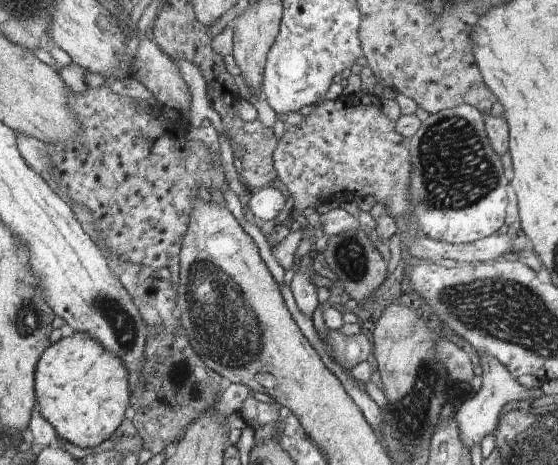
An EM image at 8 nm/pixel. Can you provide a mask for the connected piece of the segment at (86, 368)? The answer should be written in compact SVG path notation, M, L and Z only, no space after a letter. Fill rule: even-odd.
M74 332L71 336L61 338L43 353L35 369L35 393L39 393L41 415L53 425L58 437L79 447L97 447L115 433L123 421L125 409L129 405L129 381L127 367L123 359L91 337L89 333Z

